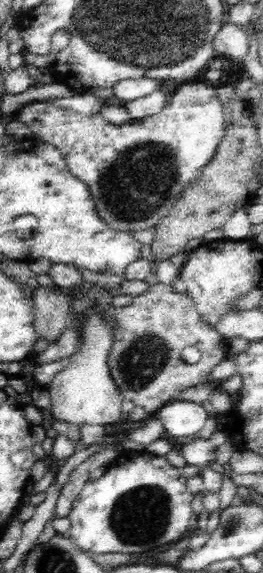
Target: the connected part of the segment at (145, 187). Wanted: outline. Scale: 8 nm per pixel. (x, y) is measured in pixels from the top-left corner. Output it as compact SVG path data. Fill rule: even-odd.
M182 83L163 108L156 115L116 125L100 115L87 117L42 100L22 106L18 120L32 130L32 137L60 150L68 169L90 188L93 205L108 226L142 234L168 215L182 191L200 181L225 131L222 102L210 83Z

